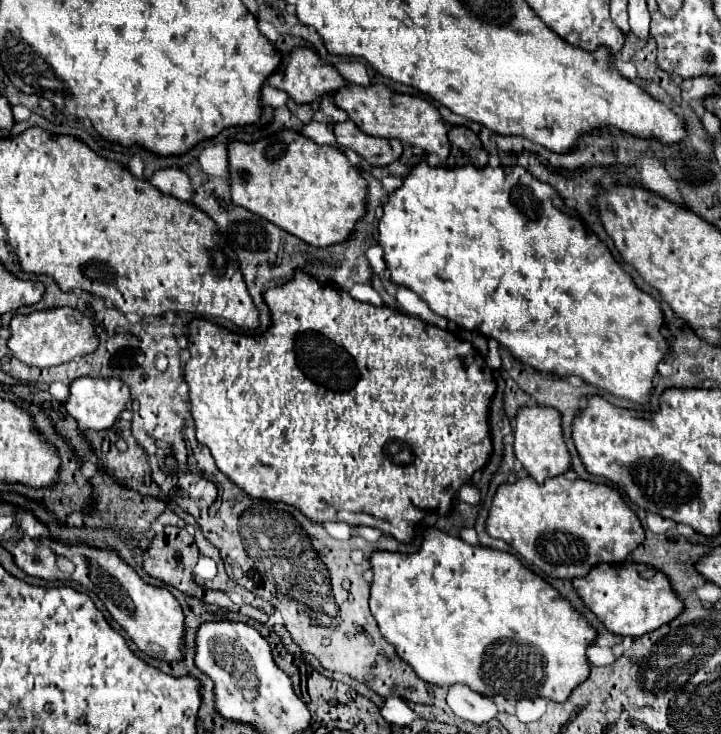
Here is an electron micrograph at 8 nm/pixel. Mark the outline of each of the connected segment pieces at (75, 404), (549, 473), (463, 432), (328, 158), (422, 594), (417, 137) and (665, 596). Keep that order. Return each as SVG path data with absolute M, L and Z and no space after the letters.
M76 378L70 384L70 396L66 402L66 410L72 418L76 418L82 430L108 430L126 408L130 400L130 388L120 378Z
M524 406L518 410L514 426L514 452L536 482L566 474L570 470L570 452L564 444L560 412L550 406Z
M294 274L294 278L290 282L286 282L284 286L280 288L272 288L272 290L266 290L264 292L264 300L268 302L270 306L270 312L272 312L272 326L266 334L262 336L242 336L242 334L234 334L226 328L220 328L208 320L192 320L190 324L190 344L188 344L188 350L192 354L192 360L186 364L184 368L184 378L190 386L190 406L192 406L192 418L196 422L196 438L198 442L206 444L216 460L216 466L240 488L244 488L244 492L248 492L252 498L266 498L266 500L274 500L274 502L284 502L284 504L290 504L290 506L296 506L304 516L308 516L312 522L346 522L348 526L372 526L372 528L378 528L382 532L386 532L388 536L394 536L398 542L406 542L410 544L414 540L414 530L416 526L430 514L430 512L440 512L440 516L448 516L452 512L452 506L456 502L456 496L458 496L458 490L462 484L470 482L472 474L480 468L484 468L490 460L490 454L492 454L492 436L490 436L490 424L488 424L488 412L490 412L490 400L496 392L496 382L494 382L494 376L492 376L492 370L486 366L482 354L466 340L460 340L456 338L452 332L448 330L442 330L438 326L432 326L432 324L426 324L422 322L420 318L412 318L412 316L406 316L402 314L400 310L392 310L388 306L372 306L368 302L358 302L354 300L348 292L340 290L338 292L332 288L332 286L320 286L316 280L308 278L308 274Z
M282 130L276 136L262 138L254 144L232 142L228 148L230 156L230 186L232 200L246 210L268 218L272 224L290 232L292 236L304 240L310 246L324 248L338 242L346 242L354 232L356 222L366 214L366 180L360 176L358 168L348 162L340 148L318 146L314 140L302 136L294 130Z
M430 528L424 532L420 552L374 552L370 562L374 572L370 594L372 616L382 636L424 682L440 684L442 688L466 684L490 698L548 698L566 702L572 690L590 676L586 650L598 636L596 628L554 586L524 568L516 556L494 548L474 548L456 536Z
M348 84L340 92L334 94L334 104L348 112L350 120L360 126L370 136L378 138L396 138L410 146L424 148L430 154L438 154L440 160L446 160L450 154L450 140L448 140L448 126L440 116L438 108L434 108L428 100L408 96L408 94L394 94L384 84L370 84L366 88Z
M600 564L586 576L572 580L572 584L586 606L606 624L610 632L618 636L640 638L648 632L658 630L662 624L672 622L684 610L684 602L672 590L668 576L646 564Z

